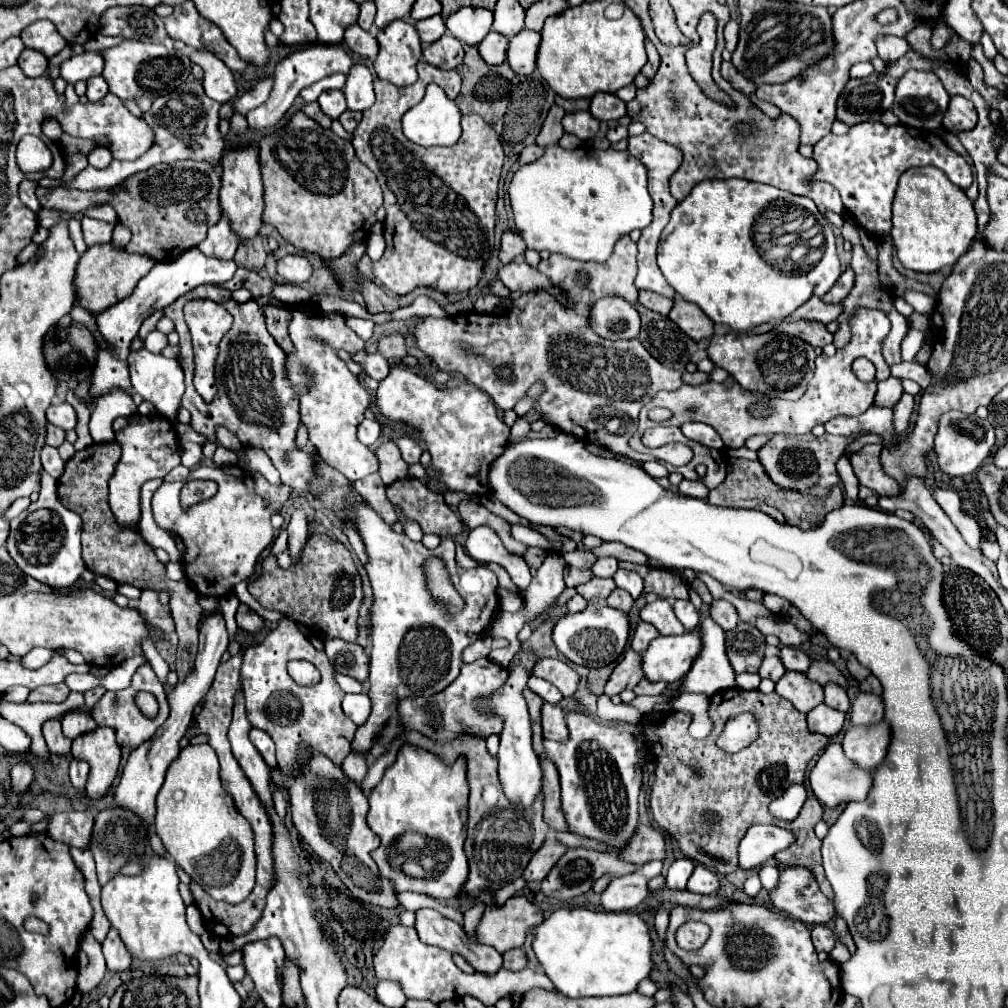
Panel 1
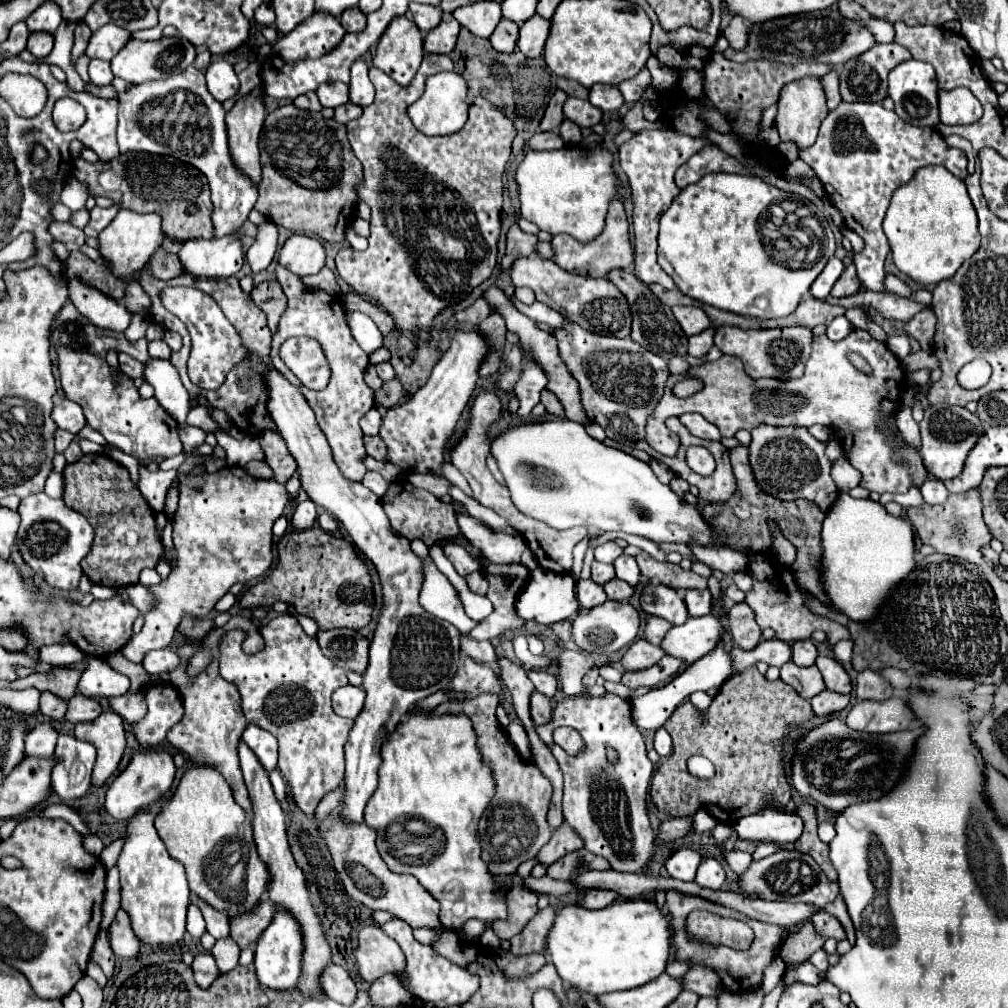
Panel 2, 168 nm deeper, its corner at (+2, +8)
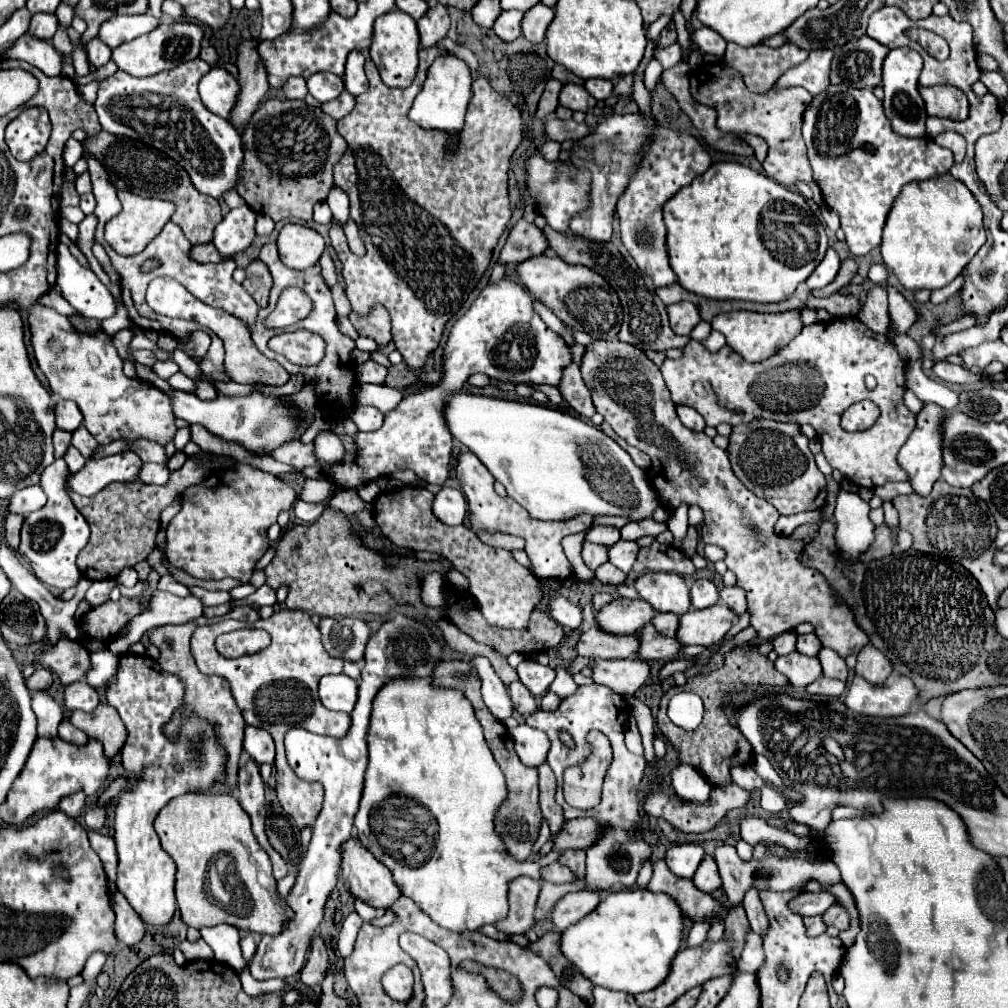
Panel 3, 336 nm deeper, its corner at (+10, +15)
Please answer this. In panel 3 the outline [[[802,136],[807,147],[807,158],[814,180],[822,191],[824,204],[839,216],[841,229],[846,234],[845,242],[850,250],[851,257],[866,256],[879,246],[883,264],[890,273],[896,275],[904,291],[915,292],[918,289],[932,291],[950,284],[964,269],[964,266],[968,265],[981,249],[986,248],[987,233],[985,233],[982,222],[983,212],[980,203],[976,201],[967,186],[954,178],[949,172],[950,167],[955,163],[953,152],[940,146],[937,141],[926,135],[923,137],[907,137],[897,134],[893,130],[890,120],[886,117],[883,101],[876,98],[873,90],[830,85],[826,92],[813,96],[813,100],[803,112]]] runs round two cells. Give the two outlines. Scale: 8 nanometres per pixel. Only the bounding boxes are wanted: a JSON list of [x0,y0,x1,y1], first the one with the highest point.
[[802,85,954,257],[879,172,987,291]]

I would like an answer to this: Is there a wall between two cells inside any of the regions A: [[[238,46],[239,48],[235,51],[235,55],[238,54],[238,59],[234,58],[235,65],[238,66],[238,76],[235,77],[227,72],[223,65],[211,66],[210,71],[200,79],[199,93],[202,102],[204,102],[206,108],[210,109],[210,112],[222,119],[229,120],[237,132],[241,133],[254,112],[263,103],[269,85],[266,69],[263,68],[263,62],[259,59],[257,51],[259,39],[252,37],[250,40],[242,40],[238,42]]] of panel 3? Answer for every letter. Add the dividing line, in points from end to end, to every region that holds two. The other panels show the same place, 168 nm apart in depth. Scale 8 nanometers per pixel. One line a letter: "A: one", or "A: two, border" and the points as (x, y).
A: two, border (237, 77), (238, 89), (235, 102), (229, 111), (229, 119)

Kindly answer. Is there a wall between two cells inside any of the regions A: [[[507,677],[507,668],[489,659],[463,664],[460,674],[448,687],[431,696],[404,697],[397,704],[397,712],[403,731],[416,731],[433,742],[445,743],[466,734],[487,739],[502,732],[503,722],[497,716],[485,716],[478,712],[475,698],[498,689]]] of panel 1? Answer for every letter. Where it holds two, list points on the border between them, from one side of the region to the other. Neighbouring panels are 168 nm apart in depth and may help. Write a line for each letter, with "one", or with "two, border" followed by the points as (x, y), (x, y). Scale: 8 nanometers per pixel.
A: one

